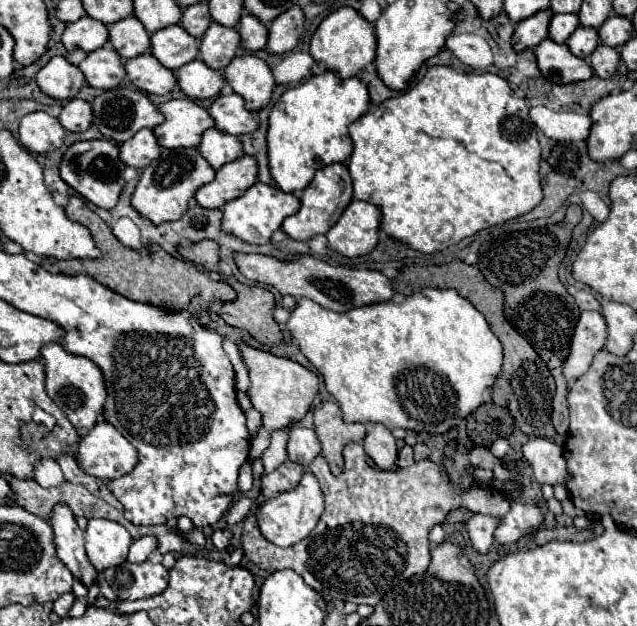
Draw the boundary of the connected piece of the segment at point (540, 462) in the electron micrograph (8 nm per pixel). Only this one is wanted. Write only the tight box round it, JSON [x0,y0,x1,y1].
[521,438,569,484]

